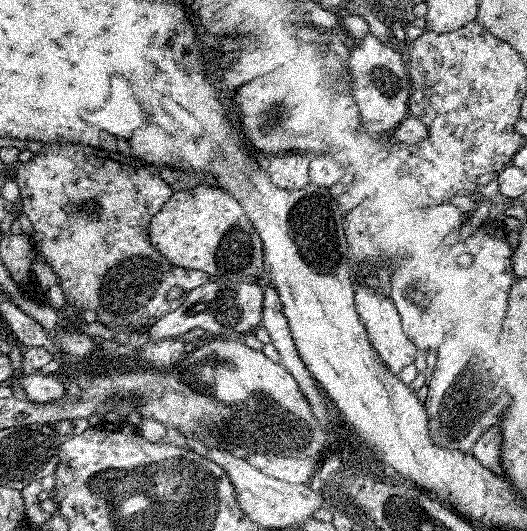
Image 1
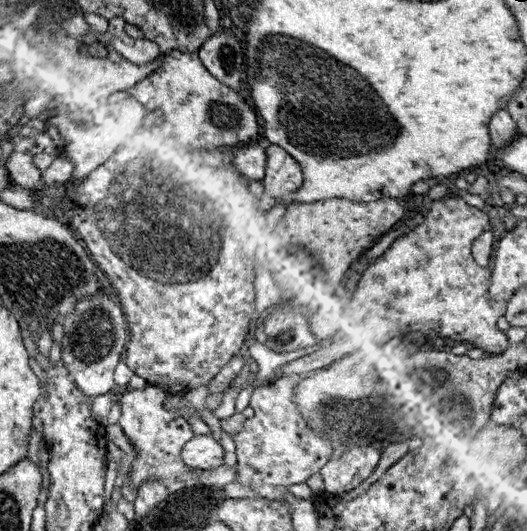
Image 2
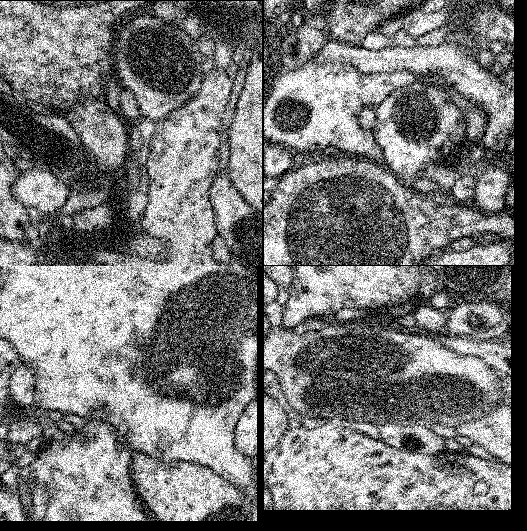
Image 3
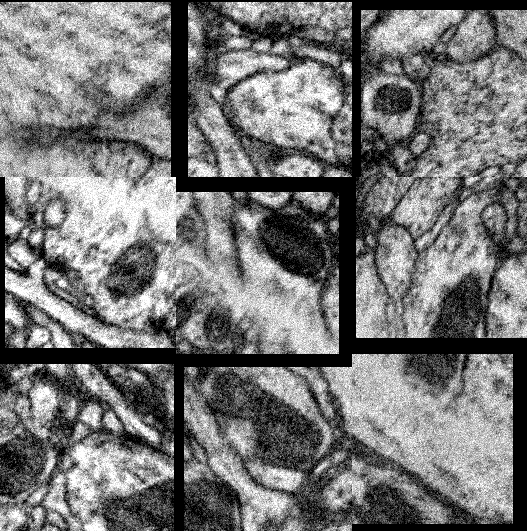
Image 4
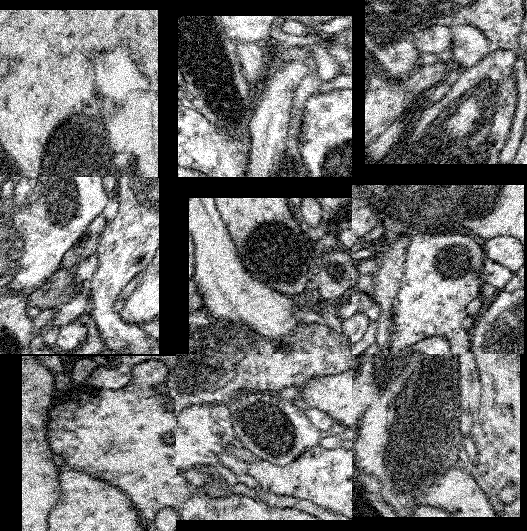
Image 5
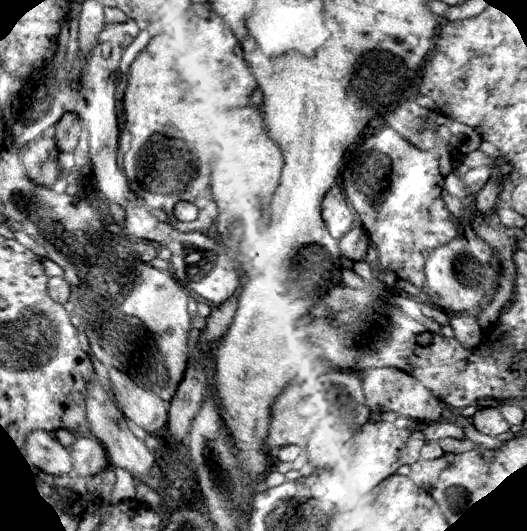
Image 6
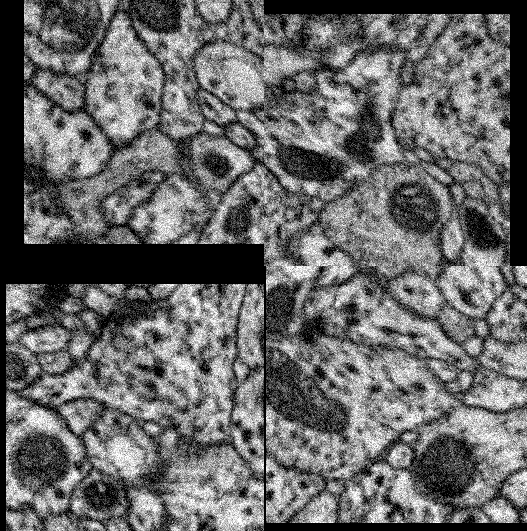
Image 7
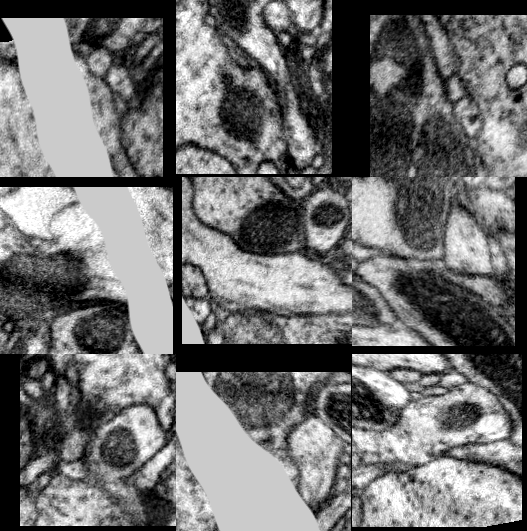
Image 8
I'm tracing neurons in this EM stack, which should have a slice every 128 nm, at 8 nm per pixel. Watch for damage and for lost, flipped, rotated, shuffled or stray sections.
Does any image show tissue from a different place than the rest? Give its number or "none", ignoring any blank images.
7

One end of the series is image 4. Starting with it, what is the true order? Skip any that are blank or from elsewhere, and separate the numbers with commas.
4, 1, 6, 8, 5, 3, 2

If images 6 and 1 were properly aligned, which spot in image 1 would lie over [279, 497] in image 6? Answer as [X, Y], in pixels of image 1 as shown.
[432, 413]

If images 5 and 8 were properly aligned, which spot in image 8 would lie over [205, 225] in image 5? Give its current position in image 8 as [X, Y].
[201, 245]

